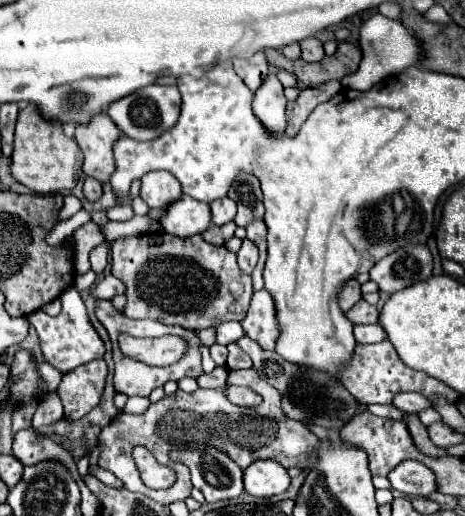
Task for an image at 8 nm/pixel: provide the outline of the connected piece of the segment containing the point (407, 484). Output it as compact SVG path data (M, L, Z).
M403 461L387 475L391 489L397 489L405 495L427 497L436 491L435 475L423 463Z

